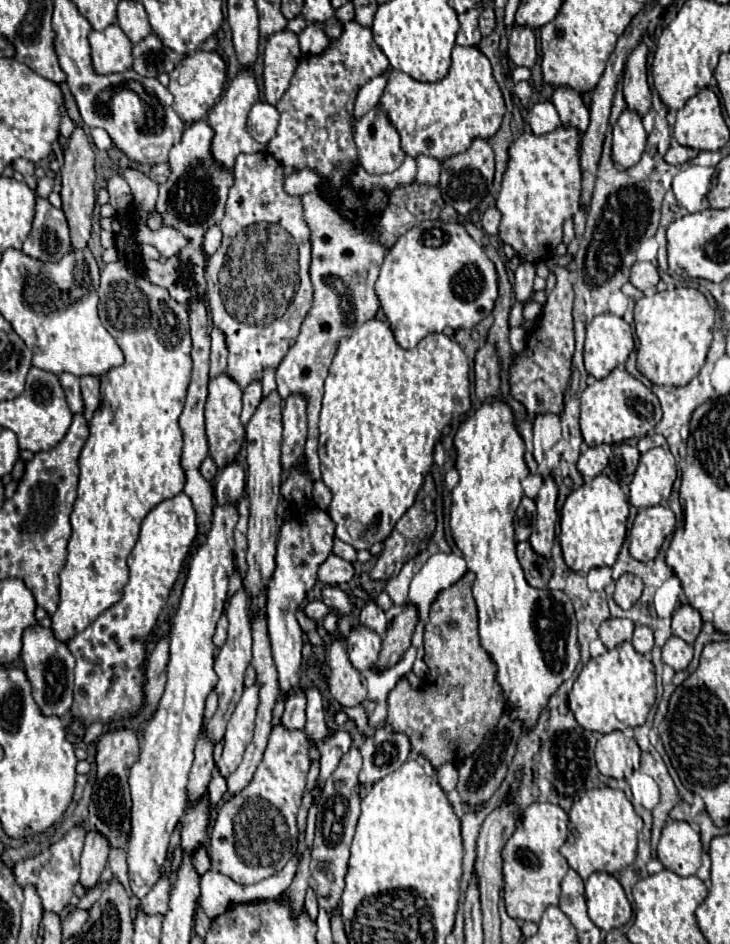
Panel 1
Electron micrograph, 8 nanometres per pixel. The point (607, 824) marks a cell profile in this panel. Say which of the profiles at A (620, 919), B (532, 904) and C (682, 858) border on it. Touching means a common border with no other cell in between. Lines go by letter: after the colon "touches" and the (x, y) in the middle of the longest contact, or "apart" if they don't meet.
A: touches (600, 871)
B: touches (564, 842)
C: apart

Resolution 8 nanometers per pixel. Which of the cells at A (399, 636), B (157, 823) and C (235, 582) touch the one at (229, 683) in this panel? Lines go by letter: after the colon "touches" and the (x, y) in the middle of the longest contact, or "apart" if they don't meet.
A: apart
B: touches (215, 672)
C: touches (234, 592)

